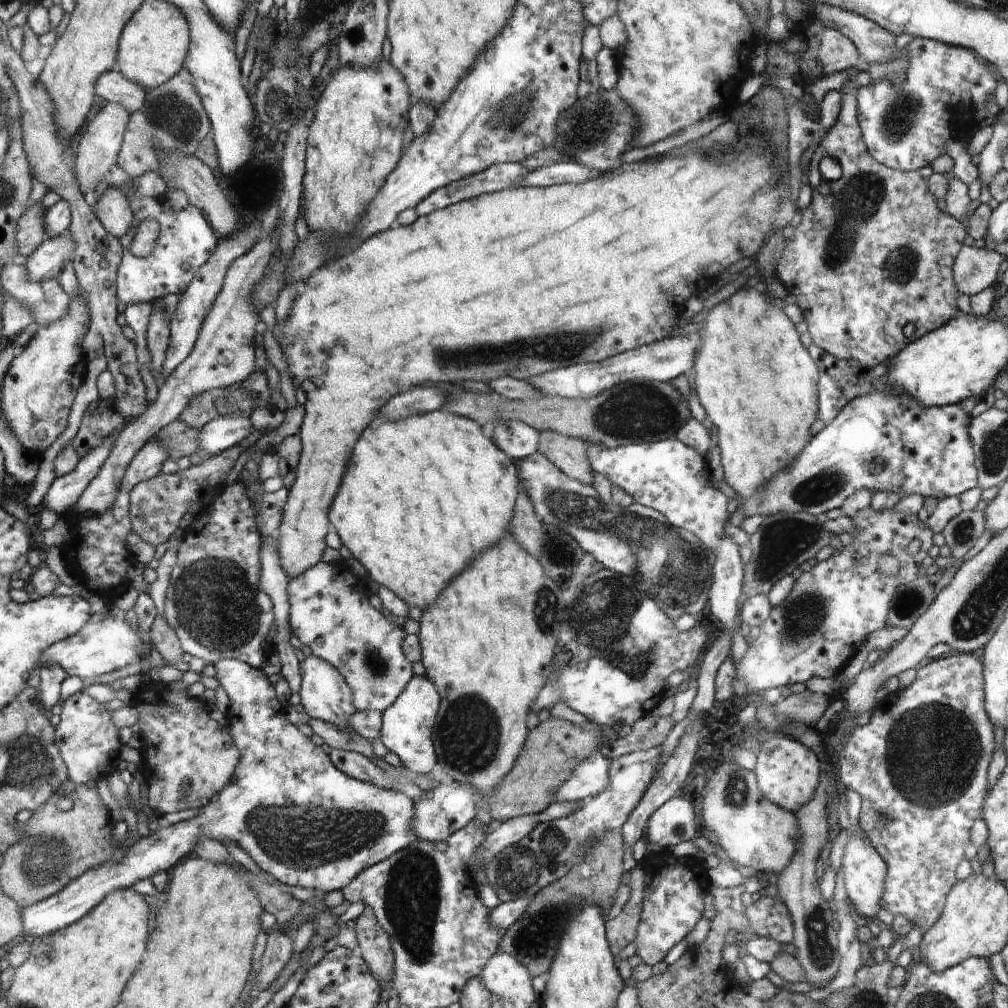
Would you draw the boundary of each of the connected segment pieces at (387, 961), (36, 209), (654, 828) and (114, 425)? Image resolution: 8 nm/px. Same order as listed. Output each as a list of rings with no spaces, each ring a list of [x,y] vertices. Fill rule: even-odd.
[[[361,914],[355,923],[359,952],[366,959],[366,966],[370,966],[374,978],[382,984],[390,984],[394,976],[394,953],[389,935],[382,930],[374,914]]]
[[[40,200],[20,220],[16,236],[18,250],[29,258],[50,238],[52,237],[47,233],[46,210]]]
[[[672,797],[652,813],[645,838],[667,851],[669,846],[687,842],[700,834],[698,819],[697,803]]]
[[[98,399],[96,402],[92,402],[89,405],[86,415],[87,417],[82,420],[78,434],[72,440],[74,446],[76,446],[76,450],[78,450],[78,454],[81,456],[81,460],[88,458],[88,454],[90,454],[96,446],[100,446],[106,438],[114,436],[116,432],[122,435],[124,430],[126,430],[126,427],[129,425],[124,414],[122,414],[118,406],[111,401]]]

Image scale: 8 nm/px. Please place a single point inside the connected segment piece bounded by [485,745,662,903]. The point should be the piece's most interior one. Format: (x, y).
(554, 848)

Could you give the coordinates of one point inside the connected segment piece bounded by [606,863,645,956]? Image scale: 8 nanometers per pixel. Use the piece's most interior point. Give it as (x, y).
(621, 930)

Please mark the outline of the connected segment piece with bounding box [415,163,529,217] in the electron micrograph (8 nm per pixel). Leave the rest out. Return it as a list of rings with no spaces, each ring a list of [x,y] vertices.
[[[500,163],[489,166],[472,177],[466,177],[460,181],[451,182],[449,185],[436,189],[429,194],[424,201],[415,206],[416,214],[424,216],[435,210],[474,199],[486,193],[498,192],[506,188],[521,186],[526,176],[524,166],[518,163]]]

